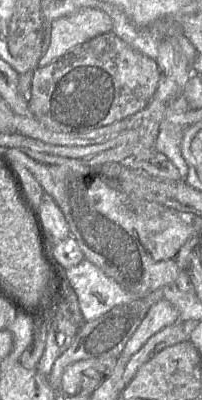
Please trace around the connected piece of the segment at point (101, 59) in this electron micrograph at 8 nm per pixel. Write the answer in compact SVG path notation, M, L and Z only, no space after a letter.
M108 32L33 70L29 115L52 131L89 133L142 111L153 98L159 78L156 60Z

